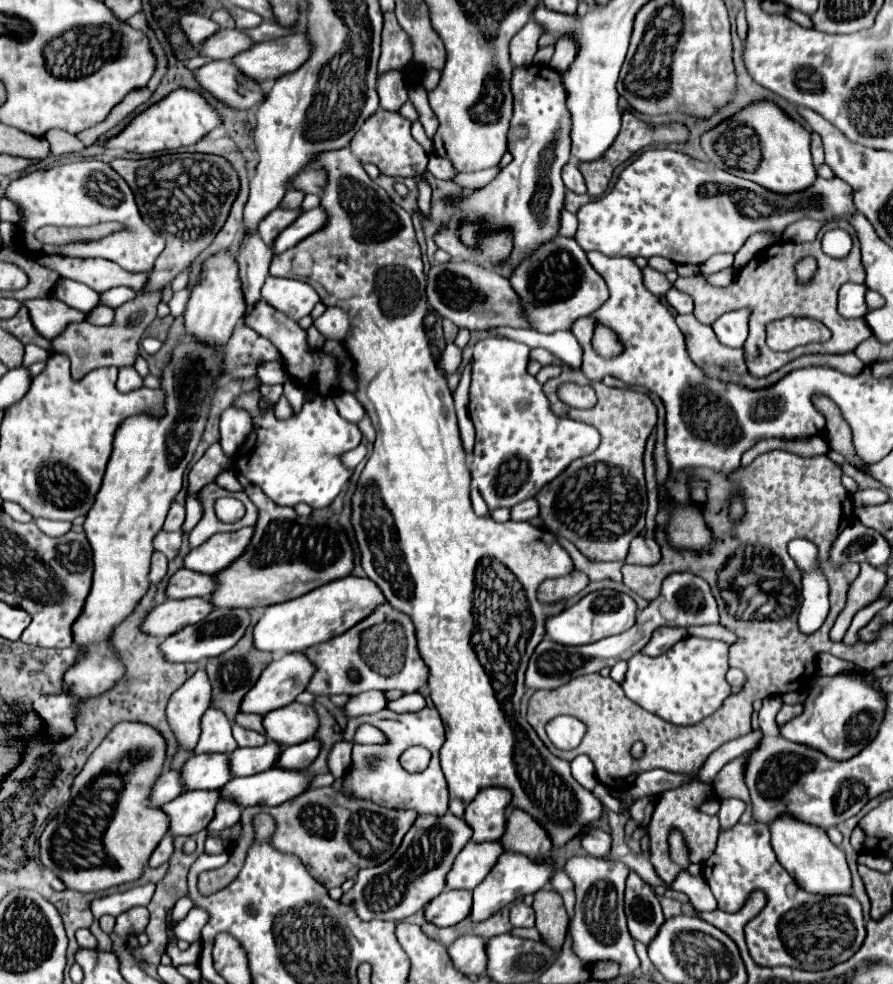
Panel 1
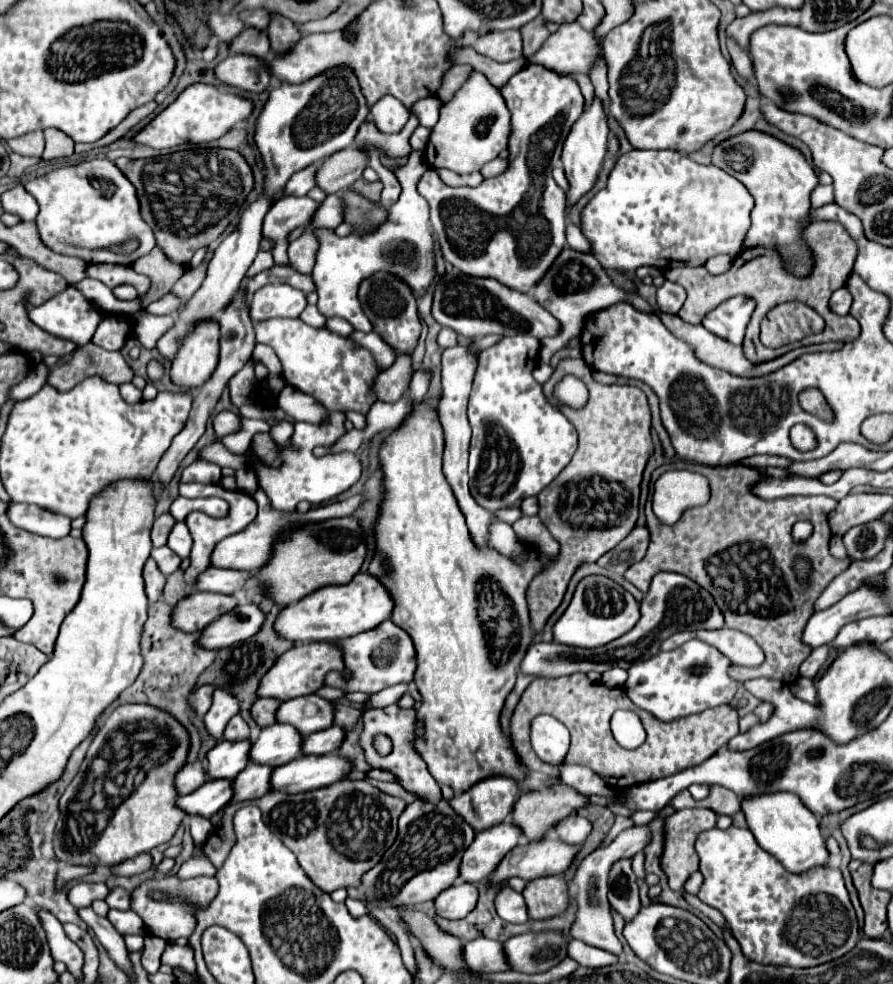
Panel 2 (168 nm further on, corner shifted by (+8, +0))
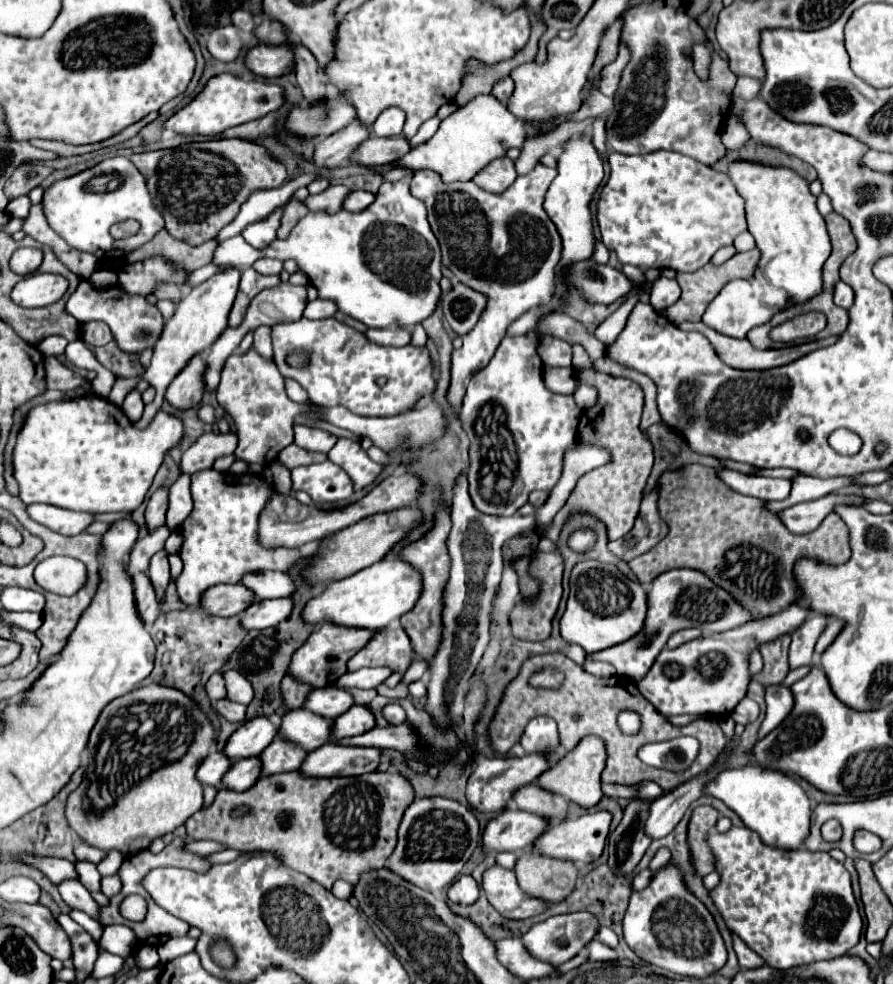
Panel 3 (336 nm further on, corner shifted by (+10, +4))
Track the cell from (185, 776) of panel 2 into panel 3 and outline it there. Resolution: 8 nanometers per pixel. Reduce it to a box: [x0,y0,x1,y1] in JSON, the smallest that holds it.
[196,748,232,786]

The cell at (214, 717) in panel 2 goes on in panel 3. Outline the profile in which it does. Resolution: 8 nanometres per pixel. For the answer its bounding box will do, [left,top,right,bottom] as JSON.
[224,670,252,704]

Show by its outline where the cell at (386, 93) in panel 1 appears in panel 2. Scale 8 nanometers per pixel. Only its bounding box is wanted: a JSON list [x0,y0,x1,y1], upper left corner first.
[370,96,410,134]

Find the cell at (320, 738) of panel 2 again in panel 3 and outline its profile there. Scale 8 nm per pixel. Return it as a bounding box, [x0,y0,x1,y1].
[332,706,376,738]

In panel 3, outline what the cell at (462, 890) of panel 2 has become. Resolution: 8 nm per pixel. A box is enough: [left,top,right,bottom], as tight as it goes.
[448,876,480,904]

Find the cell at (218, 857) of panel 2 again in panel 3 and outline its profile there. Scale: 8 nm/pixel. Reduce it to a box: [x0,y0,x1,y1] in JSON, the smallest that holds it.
[186,770,414,890]

